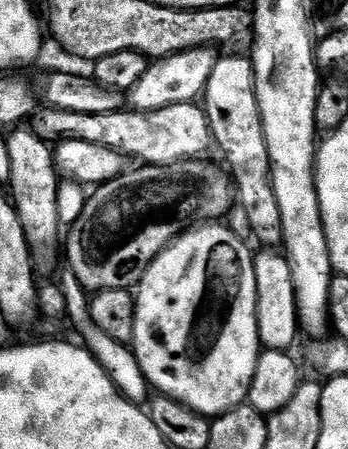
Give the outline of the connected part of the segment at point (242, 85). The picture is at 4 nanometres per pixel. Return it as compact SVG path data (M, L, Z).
M220 57L207 81L206 98L205 113L207 123L211 125L214 145L223 149L223 154L235 173L233 182L237 187L238 205L245 208L249 224L256 235L260 234L267 244L278 243L283 237L283 229L279 226L281 208L277 204L277 196L271 183L271 161L255 91L255 67L252 59Z

